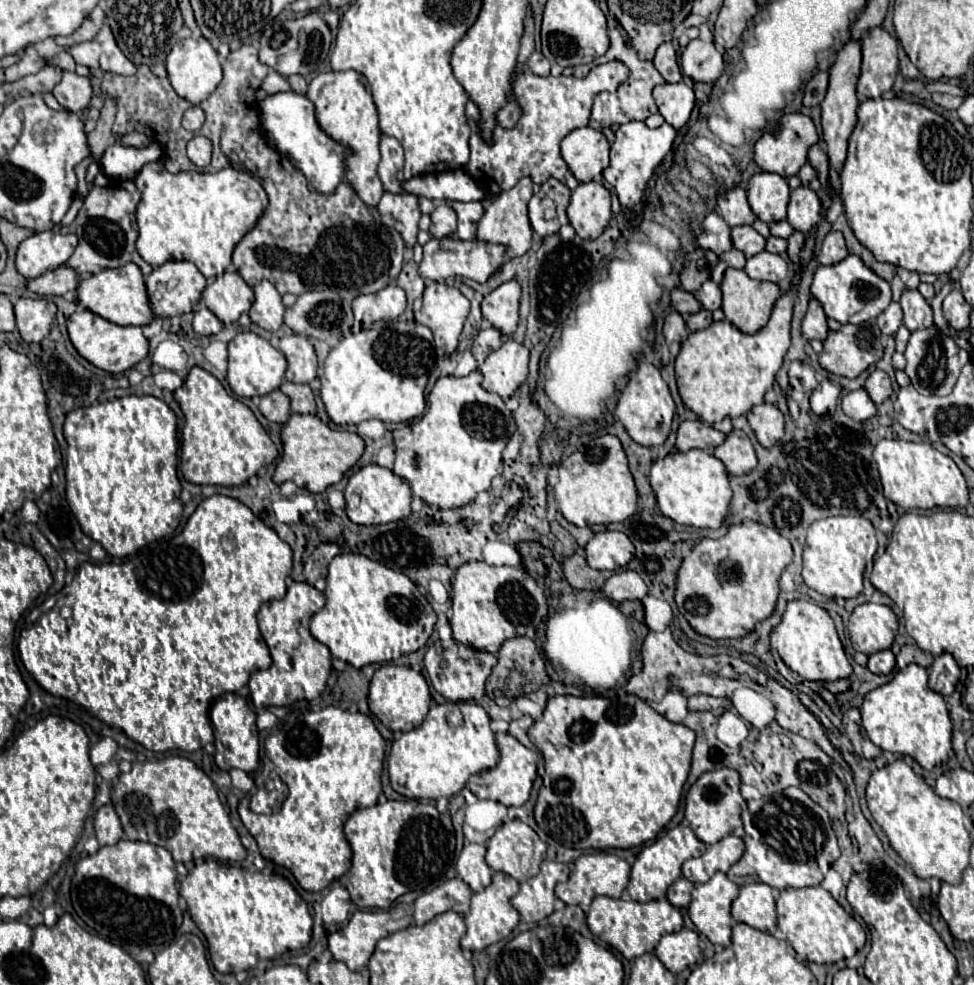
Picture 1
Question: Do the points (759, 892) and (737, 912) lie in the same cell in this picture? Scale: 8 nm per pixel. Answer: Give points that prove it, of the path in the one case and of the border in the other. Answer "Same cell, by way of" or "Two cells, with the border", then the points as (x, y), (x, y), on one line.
Same cell, by way of (744, 913)

